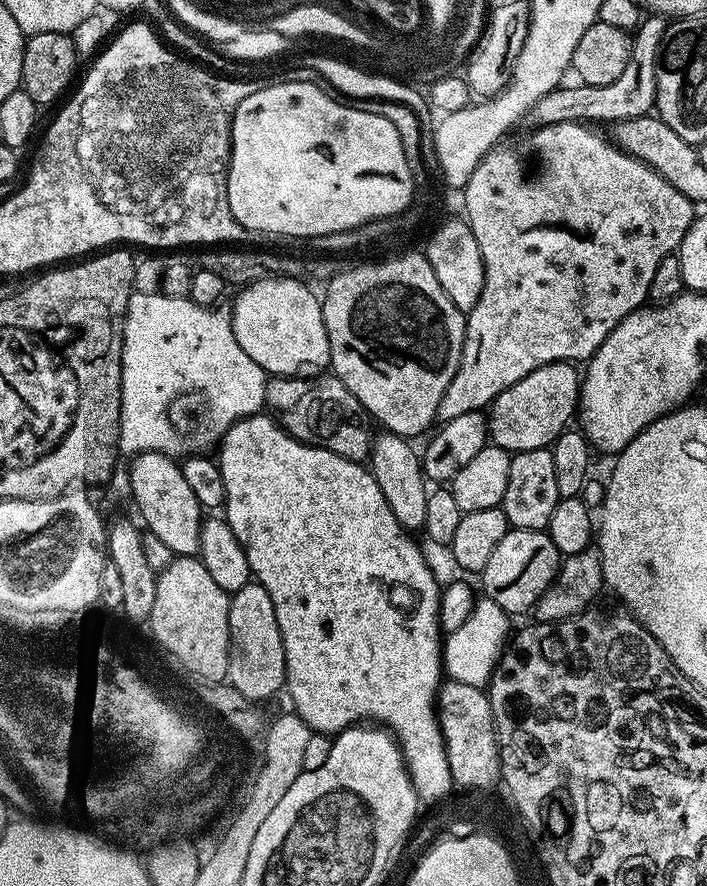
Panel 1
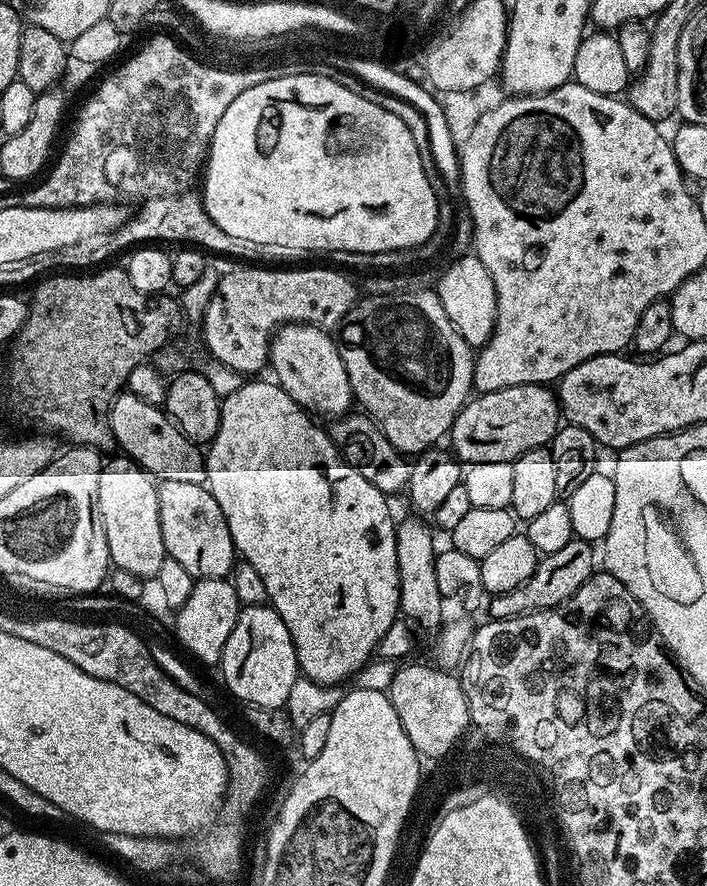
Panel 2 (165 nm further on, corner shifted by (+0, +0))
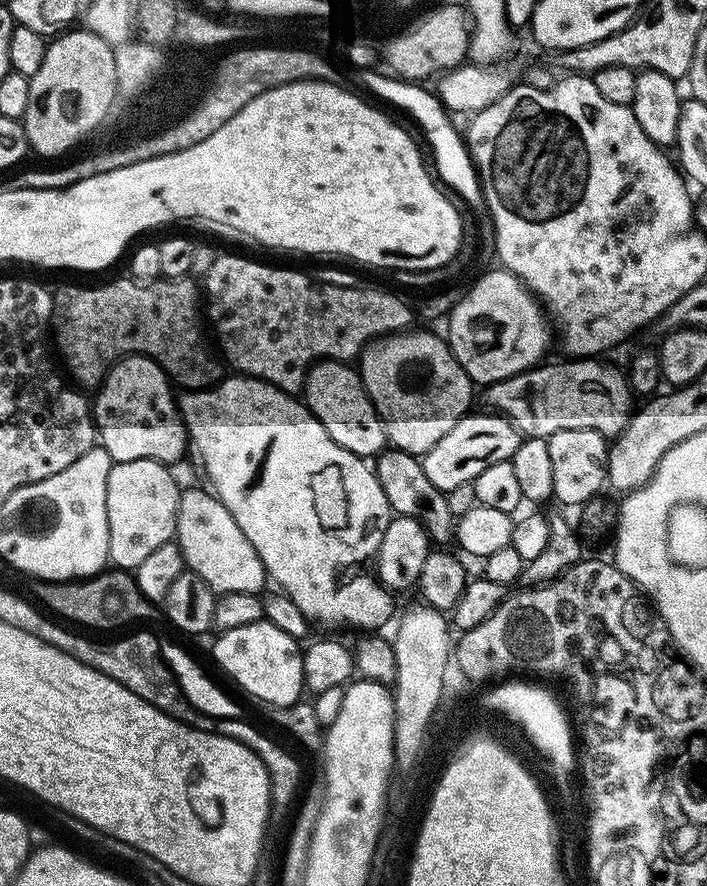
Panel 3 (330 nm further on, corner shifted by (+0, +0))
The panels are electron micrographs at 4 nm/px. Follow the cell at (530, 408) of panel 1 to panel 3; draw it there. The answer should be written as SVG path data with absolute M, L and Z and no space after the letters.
M492 410L476 411L469 411L468 415L462 417L458 422L454 422L454 426L448 433L422 457L426 478L430 478L432 485L442 493L446 494L450 490L454 490L454 486L472 483L473 480L478 478L478 474L482 474L482 470L486 470L486 466L494 466L494 462L511 460L520 446L521 434L505 416L501 416Z

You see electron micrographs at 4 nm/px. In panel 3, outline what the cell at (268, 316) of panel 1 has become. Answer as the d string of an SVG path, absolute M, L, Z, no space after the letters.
M322 360L313 364L304 380L302 400L314 419L326 426L326 434L355 456L375 458L389 447L386 426L366 394L359 371L351 363Z

